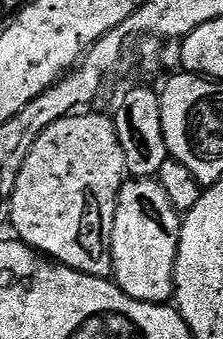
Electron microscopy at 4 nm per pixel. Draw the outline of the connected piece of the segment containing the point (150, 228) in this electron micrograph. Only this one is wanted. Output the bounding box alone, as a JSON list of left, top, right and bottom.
[112,178,182,304]

